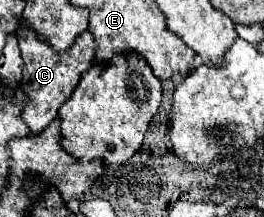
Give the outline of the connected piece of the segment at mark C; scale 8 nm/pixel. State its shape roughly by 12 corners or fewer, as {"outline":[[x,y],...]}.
{"outline":[[22,28],[22,120],[36,136],[56,118],[96,42],[86,30],[70,50]]}

